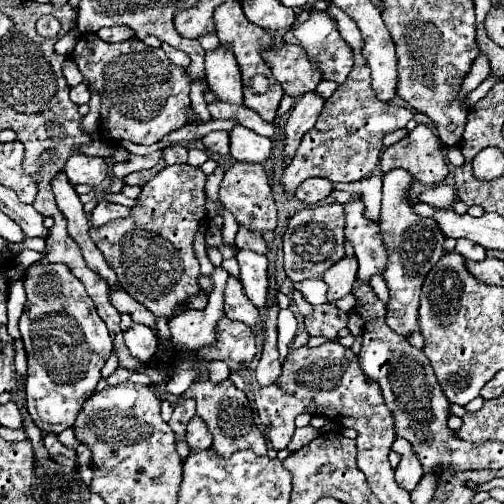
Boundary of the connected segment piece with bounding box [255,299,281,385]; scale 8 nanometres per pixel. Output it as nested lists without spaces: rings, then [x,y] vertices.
[[[275,299],[267,311],[263,355],[255,369],[255,377],[259,385],[271,385],[281,373],[281,361],[279,361],[279,349],[277,349],[277,313],[279,313],[279,305]]]

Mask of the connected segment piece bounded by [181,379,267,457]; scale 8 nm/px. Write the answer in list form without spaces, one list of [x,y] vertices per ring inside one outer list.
[[[231,379],[223,381],[223,385],[213,385],[211,381],[197,381],[193,383],[187,393],[183,393],[181,397],[191,397],[197,401],[197,415],[203,417],[203,421],[207,423],[211,435],[213,435],[213,451],[217,455],[223,457],[231,457],[233,453],[241,451],[241,449],[253,449],[259,455],[267,453],[267,441],[265,435],[257,429],[253,417],[253,411],[249,407],[247,395],[243,391],[239,391]]]

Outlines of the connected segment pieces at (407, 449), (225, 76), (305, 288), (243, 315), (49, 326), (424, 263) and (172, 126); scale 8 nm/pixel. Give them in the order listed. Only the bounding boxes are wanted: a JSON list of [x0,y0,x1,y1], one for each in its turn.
[[393,439,423,491],[205,45,243,105],[293,279,327,305],[225,275,259,327],[19,263,113,435],[379,169,443,349],[73,33,191,145]]

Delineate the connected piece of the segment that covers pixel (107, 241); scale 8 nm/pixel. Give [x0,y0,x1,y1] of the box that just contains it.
[89,165,207,317]

